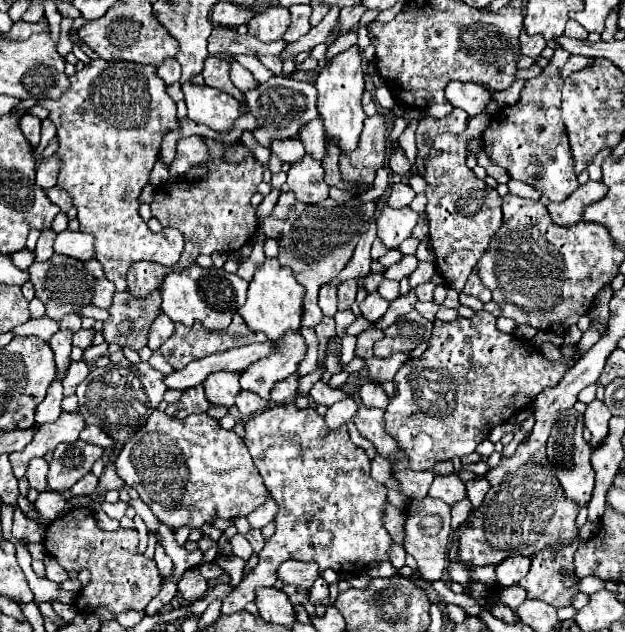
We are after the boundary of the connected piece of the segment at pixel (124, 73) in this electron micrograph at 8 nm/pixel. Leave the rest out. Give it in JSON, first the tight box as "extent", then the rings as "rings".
{"extent":[40,59,184,291],"rings":[[[94,59],[82,71],[70,77],[70,89],[64,91],[60,99],[56,101],[42,99],[40,105],[50,111],[48,119],[58,129],[60,149],[56,155],[64,163],[60,169],[58,187],[66,189],[72,195],[74,205],[78,209],[80,231],[94,235],[96,239],[94,257],[102,263],[106,279],[116,285],[116,291],[126,291],[126,271],[130,263],[152,261],[152,263],[174,267],[184,249],[182,233],[172,227],[152,233],[148,231],[140,215],[136,215],[140,191],[144,189],[144,185],[150,184],[150,171],[156,163],[160,141],[168,131],[178,129],[176,103],[168,97],[166,85],[156,75],[156,69],[152,65],[130,63],[130,61]]]}

